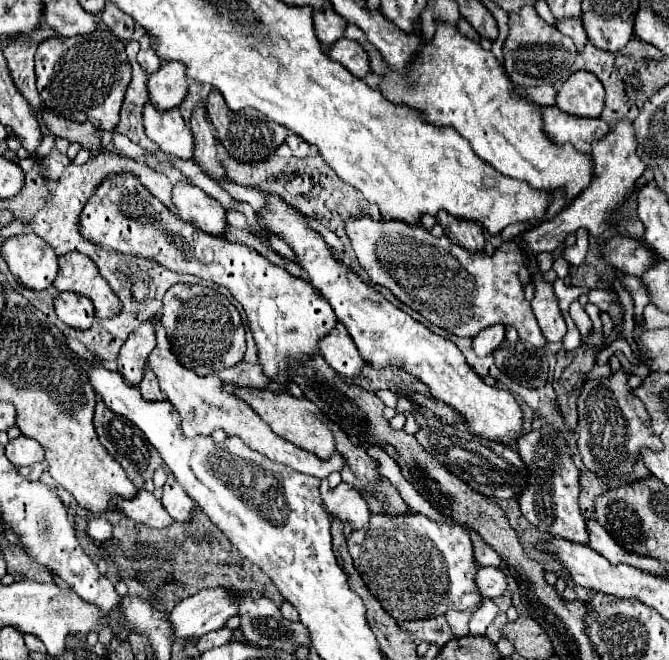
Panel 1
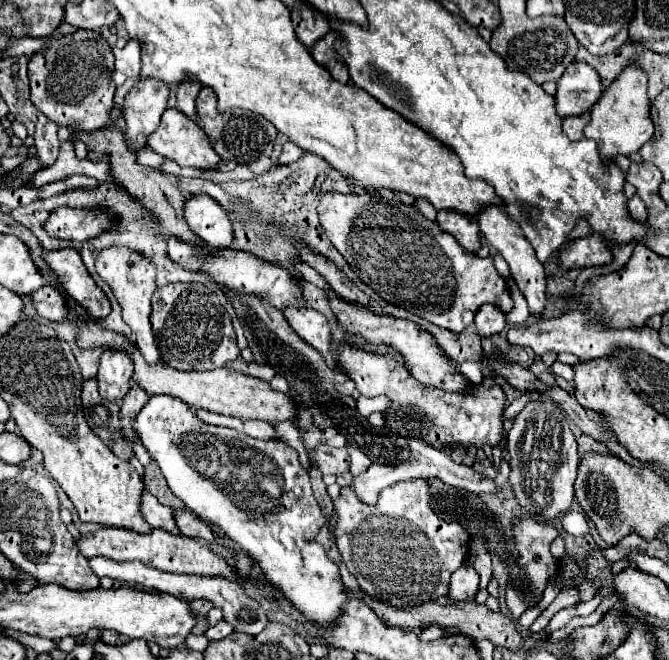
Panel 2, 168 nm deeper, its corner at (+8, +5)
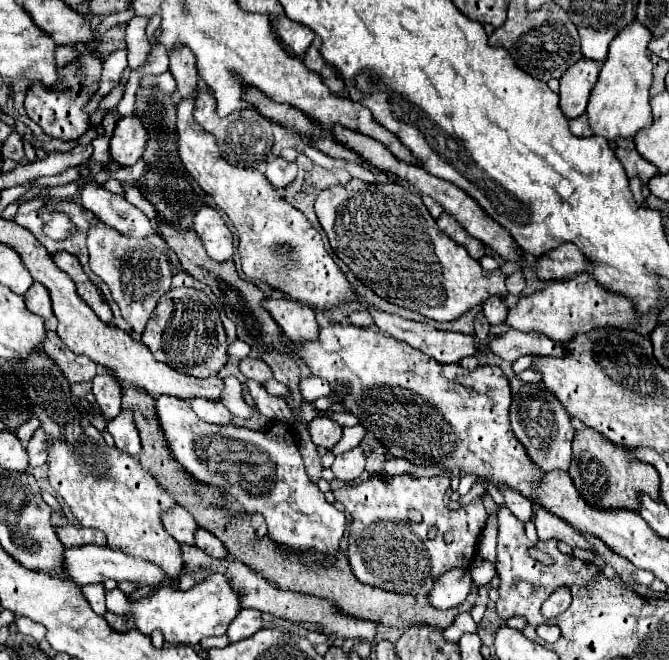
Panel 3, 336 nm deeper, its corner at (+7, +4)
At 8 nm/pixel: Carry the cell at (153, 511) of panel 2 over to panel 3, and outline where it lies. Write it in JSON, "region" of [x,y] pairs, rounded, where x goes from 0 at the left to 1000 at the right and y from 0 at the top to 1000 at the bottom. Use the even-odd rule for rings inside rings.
{"region":[[[260,767],[251,776],[242,779],[242,794],[248,800],[248,806],[263,815],[269,824],[290,824],[290,803],[293,803],[293,791],[290,785],[272,770],[272,767]]]}

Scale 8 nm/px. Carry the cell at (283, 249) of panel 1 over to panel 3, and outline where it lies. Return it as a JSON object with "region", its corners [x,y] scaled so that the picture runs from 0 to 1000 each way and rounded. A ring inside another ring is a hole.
{"region":[[[531,471],[529,479],[522,479],[523,486],[529,494],[534,495],[549,495],[559,492],[559,486],[552,474],[552,471]]]}

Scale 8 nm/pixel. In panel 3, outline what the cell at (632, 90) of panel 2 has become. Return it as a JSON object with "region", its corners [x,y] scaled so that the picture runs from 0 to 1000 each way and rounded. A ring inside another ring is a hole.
{"region":[[[957,33],[936,39],[912,67],[909,88],[897,106],[894,124],[885,136],[882,158],[876,164],[879,185],[891,206],[903,206],[918,215],[924,209],[951,209],[957,197],[975,191],[975,164],[972,164],[972,130],[975,130],[975,94],[969,82],[972,48]]]}

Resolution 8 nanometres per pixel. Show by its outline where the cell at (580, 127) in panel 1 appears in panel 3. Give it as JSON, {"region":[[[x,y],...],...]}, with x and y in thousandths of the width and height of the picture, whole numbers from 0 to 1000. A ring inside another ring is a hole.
{"region":[[[876,173],[852,182],[852,200],[855,200],[858,206],[885,206],[885,197],[882,197],[882,191],[879,191]]]}

